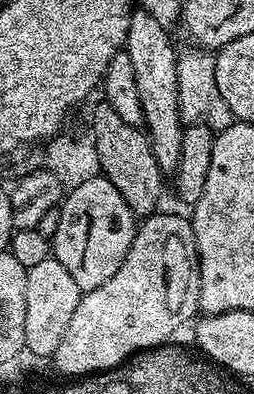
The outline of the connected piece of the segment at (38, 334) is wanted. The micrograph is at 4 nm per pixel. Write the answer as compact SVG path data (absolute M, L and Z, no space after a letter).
M52 256L27 269L25 347L44 359L52 358L55 347L59 347L59 342L63 339L63 331L67 331L67 323L71 323L71 315L75 315L75 307L79 307L82 292L79 283L71 279L63 263Z

